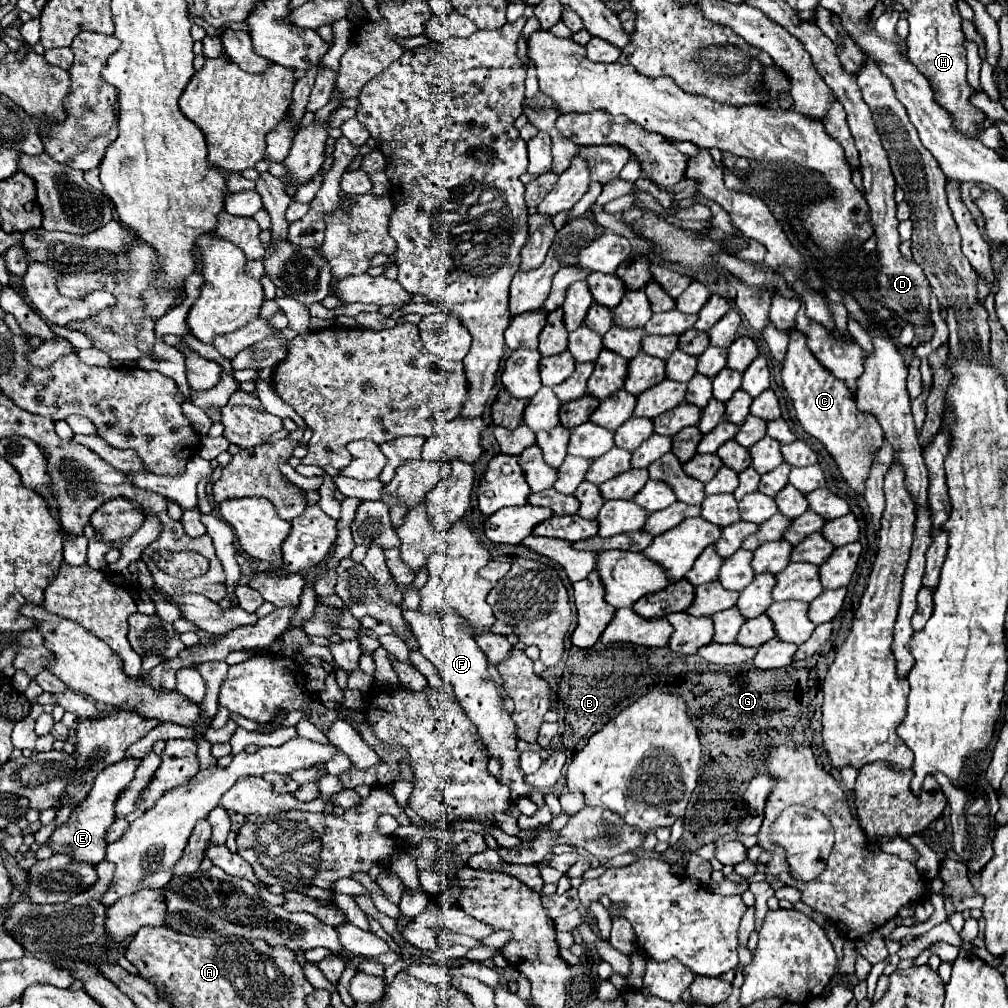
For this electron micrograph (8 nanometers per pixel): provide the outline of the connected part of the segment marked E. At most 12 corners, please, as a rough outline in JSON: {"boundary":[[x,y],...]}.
{"boundary":[[138,758],[110,764],[48,840],[54,854],[96,866],[116,796]]}

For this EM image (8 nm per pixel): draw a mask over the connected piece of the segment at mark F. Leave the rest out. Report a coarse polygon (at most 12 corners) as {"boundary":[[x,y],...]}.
{"boundary":[[456,616],[404,618],[420,654],[452,686],[498,780],[528,792],[516,724],[484,652]]}

